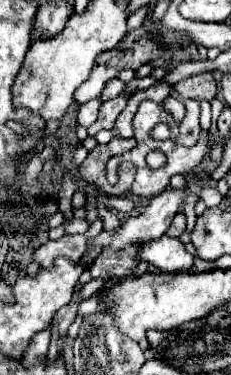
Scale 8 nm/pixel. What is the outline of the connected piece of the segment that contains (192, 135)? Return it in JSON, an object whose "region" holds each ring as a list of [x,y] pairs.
{"region":[[[185,100],[185,108],[187,108],[187,114],[179,126],[179,136],[175,142],[181,146],[195,146],[201,134],[201,126],[199,126],[201,106],[195,100]]]}

